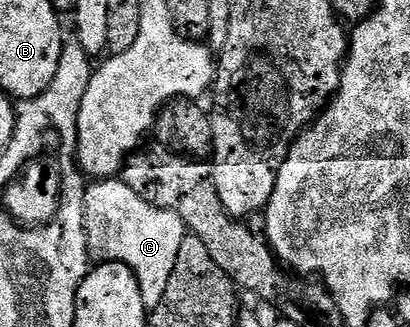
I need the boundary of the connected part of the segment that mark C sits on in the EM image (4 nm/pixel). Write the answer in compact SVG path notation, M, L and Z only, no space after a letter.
M93 180L85 187L83 220L90 259L94 263L118 262L126 265L138 281L143 304L153 311L167 289L179 248L187 235L183 220L174 210L160 210L143 200L124 180Z

